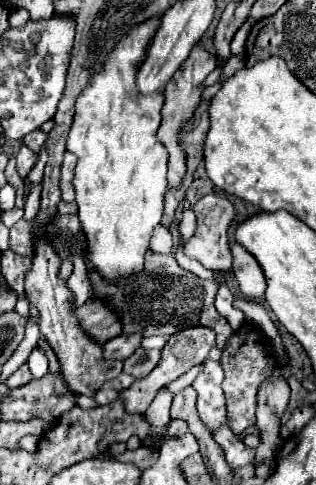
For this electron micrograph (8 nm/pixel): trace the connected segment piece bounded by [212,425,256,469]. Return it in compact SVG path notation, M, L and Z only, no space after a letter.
M220 425L220 429L214 429L212 431L212 437L214 441L222 447L224 451L224 459L226 463L236 469L236 467L242 467L242 465L250 465L254 461L254 449L248 449L244 447L238 437L228 429L228 425Z

